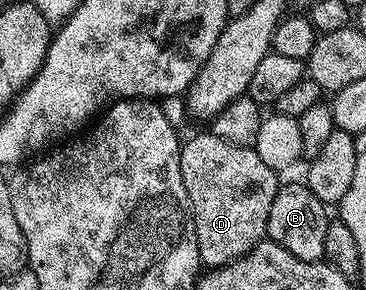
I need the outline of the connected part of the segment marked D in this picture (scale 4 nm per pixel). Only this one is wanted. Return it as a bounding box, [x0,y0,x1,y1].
[180,130,280,269]

